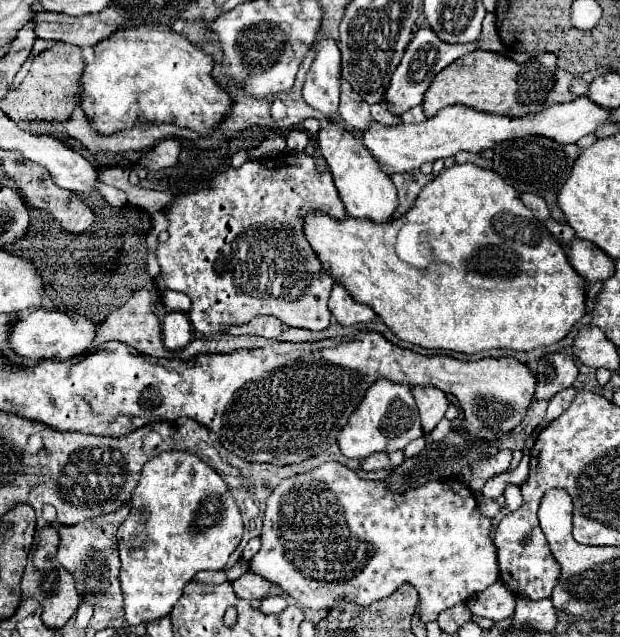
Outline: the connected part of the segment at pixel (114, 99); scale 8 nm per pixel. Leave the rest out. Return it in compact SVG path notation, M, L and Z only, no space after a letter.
M161 22L131 26L93 46L79 76L79 104L97 134L115 134L137 123L173 122L209 136L231 110L229 92L213 78L213 58Z

